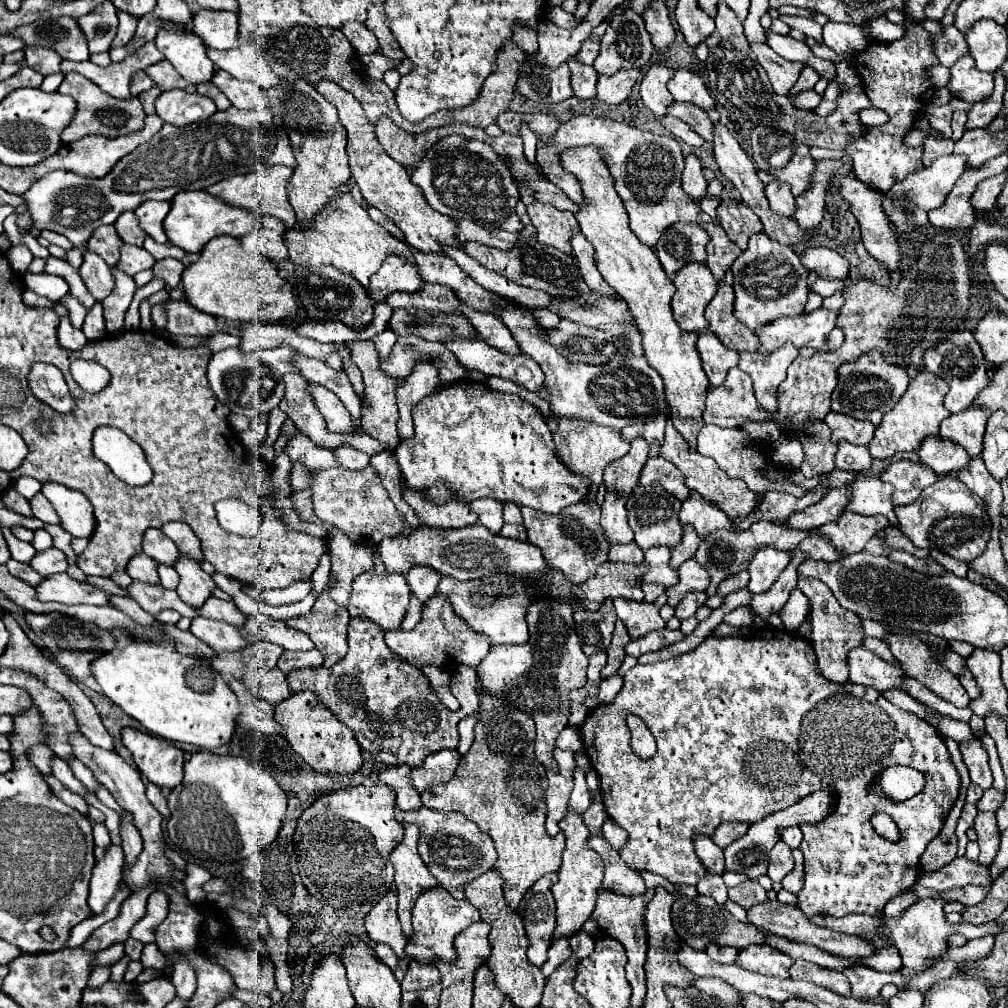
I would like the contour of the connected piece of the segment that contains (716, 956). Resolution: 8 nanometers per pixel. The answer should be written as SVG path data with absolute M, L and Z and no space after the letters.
M709 944L707 946L707 954L711 956L711 960L721 962L721 964L731 964L737 960L737 948L730 946L719 946L719 944Z

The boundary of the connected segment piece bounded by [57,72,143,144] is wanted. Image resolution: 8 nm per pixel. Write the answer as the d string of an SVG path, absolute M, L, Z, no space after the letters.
M69 72L65 74L61 86L57 88L57 92L61 94L71 94L73 100L77 102L77 112L75 112L75 120L71 120L71 124L61 132L61 140L67 142L75 142L87 134L99 134L99 136L107 136L107 138L117 138L123 134L129 134L133 130L141 130L143 128L143 106L139 102L137 96L133 96L131 100L117 100L109 94L103 94L91 80Z

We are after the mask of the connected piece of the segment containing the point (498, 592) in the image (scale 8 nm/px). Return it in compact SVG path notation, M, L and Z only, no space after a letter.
M495 574L471 582L457 582L455 578L443 576L437 588L437 596L451 600L455 614L461 616L471 630L487 634L491 644L523 644L529 638L525 624L525 606L529 604L531 594L535 594L535 588L531 584L525 584L523 580L507 574Z

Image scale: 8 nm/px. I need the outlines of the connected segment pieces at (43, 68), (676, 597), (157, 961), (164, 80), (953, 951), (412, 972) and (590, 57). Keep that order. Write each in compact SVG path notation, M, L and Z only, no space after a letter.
M27 46L25 48L25 64L29 68L35 68L39 74L55 74L59 72L61 56L51 50L51 48L41 48L41 46Z
M693 558L683 562L679 568L679 582L675 586L669 586L665 588L665 594L667 594L667 604L671 608L675 608L679 604L679 600L691 592L691 590L705 590L709 586L709 574L707 570L703 570Z
M147 944L147 946L143 948L141 964L143 964L145 968L157 968L157 970L165 970L167 958L163 958L163 952L157 948L157 944Z
M161 60L153 66L147 68L147 74L155 80L155 86L159 86L161 90L167 88L187 88L187 80L183 80L183 76L179 76L179 72L175 72L173 64L169 60Z
M995 936L975 938L975 940L969 940L961 948L949 948L943 958L955 960L955 962L961 962L961 960L981 960L983 956L987 956L987 952L991 952L993 944L995 944Z
M413 960L407 968L407 974L405 974L403 982L401 982L401 988L411 990L411 992L413 990L425 990L425 988L437 984L439 978L441 976L439 976L439 970L435 966L419 964L417 960Z
M601 24L601 26L597 26L595 30L591 30L591 36L581 44L581 50L579 50L579 54L577 54L581 62L585 62L585 64L593 64L593 62L595 62L595 58L599 56L599 40L601 40L605 28L607 28L607 26Z

